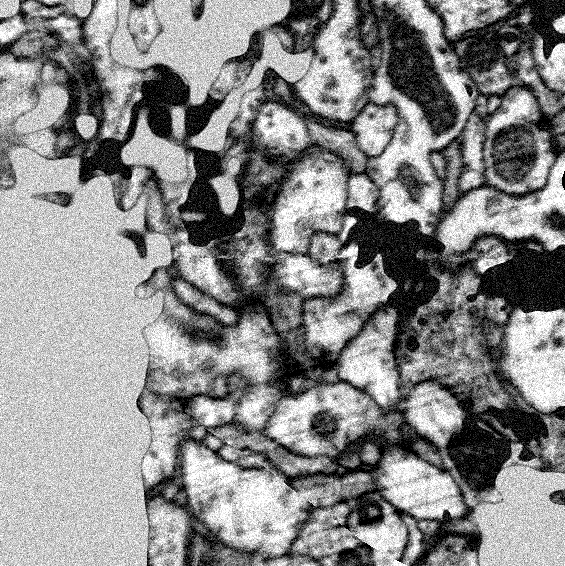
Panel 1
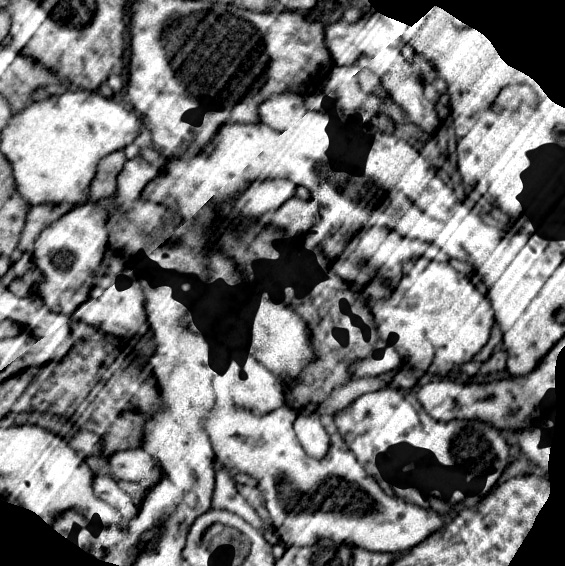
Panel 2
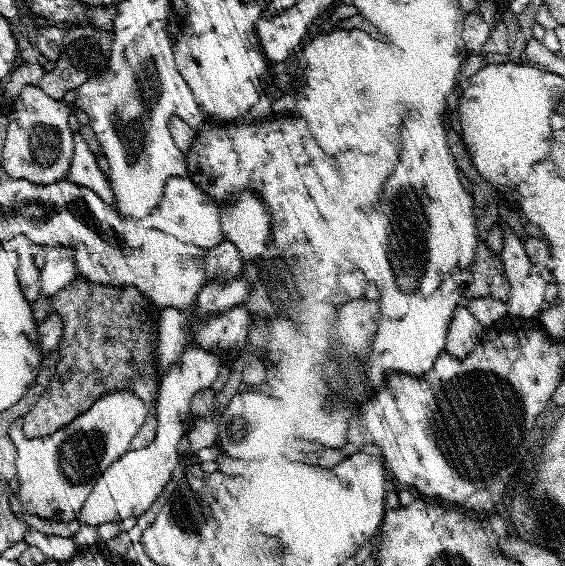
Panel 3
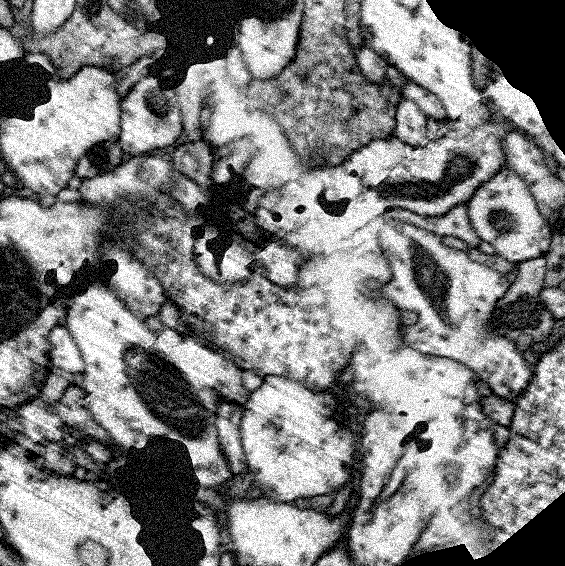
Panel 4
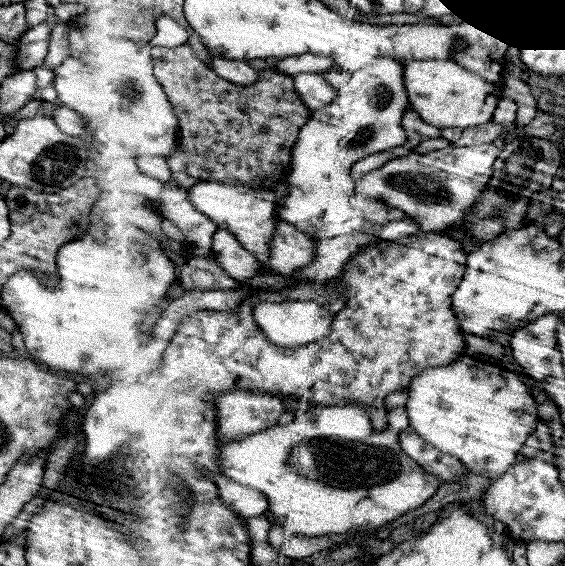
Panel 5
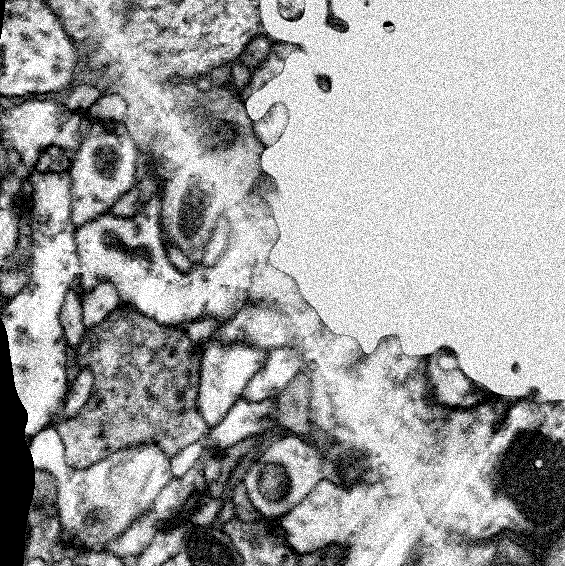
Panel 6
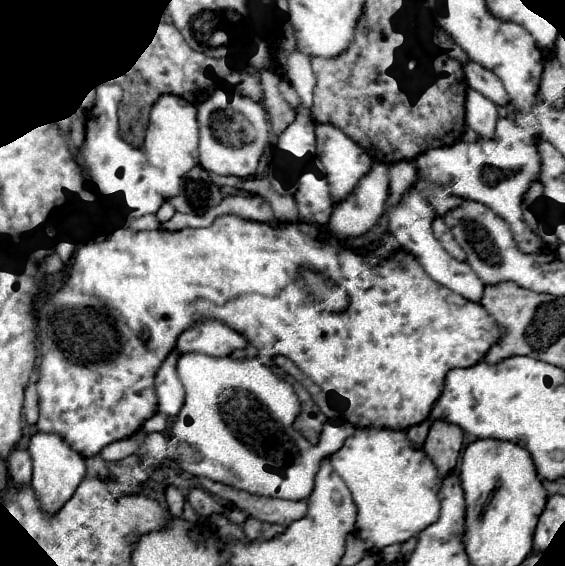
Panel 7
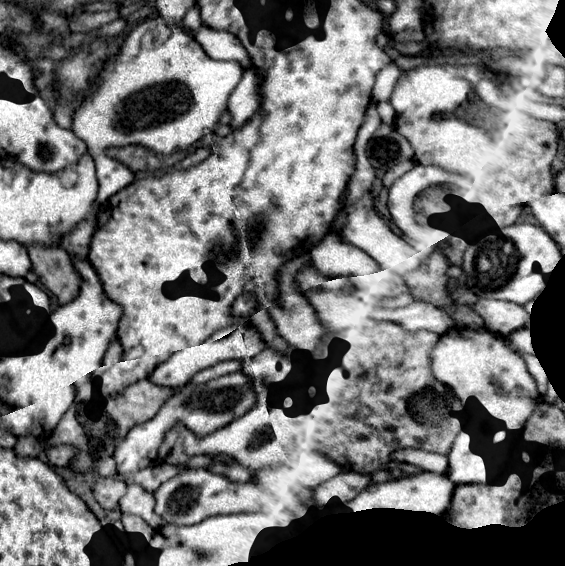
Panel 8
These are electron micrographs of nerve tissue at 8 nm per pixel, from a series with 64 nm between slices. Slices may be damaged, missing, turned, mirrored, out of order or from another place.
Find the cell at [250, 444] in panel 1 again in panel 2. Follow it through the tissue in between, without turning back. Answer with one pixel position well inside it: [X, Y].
[39, 217]

